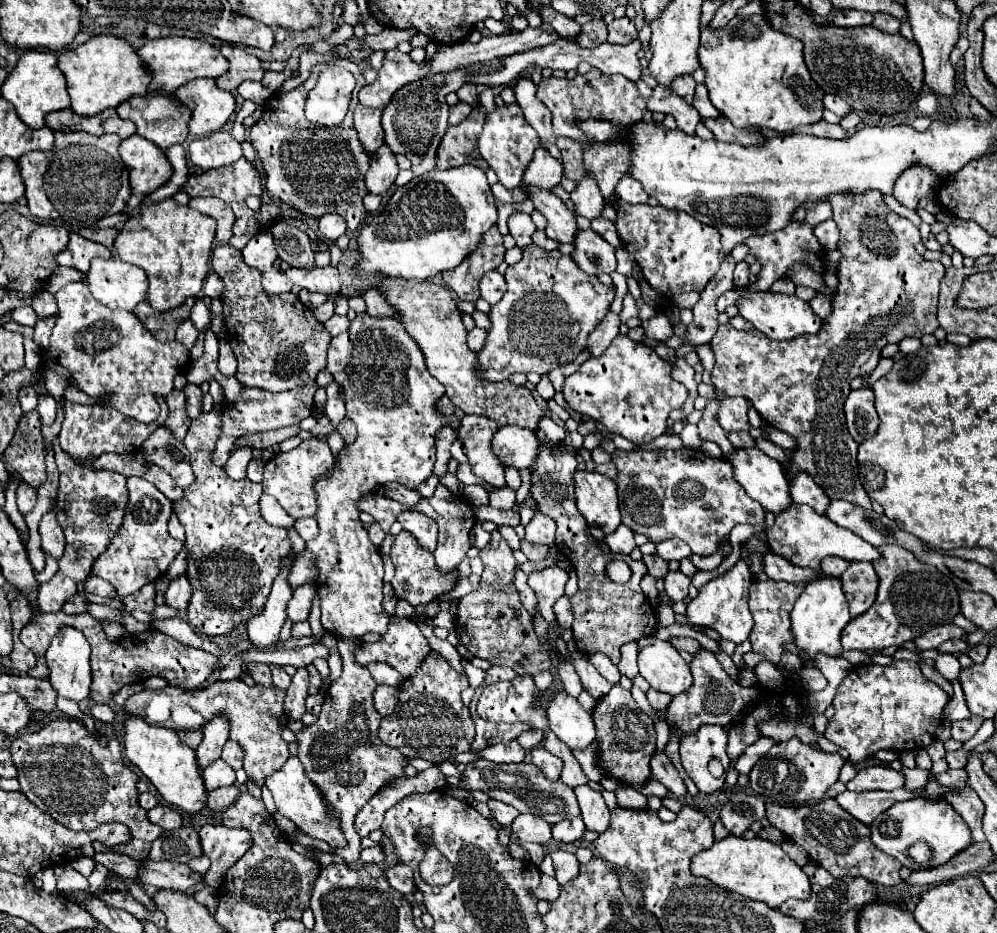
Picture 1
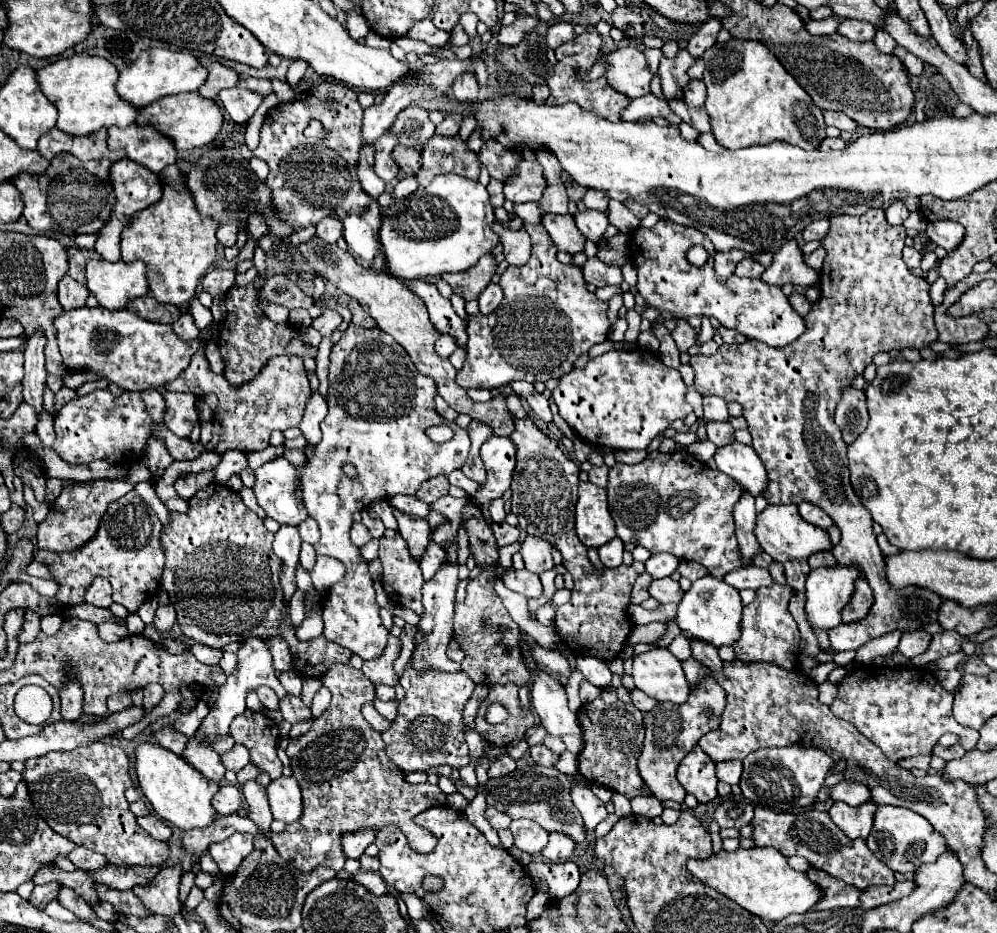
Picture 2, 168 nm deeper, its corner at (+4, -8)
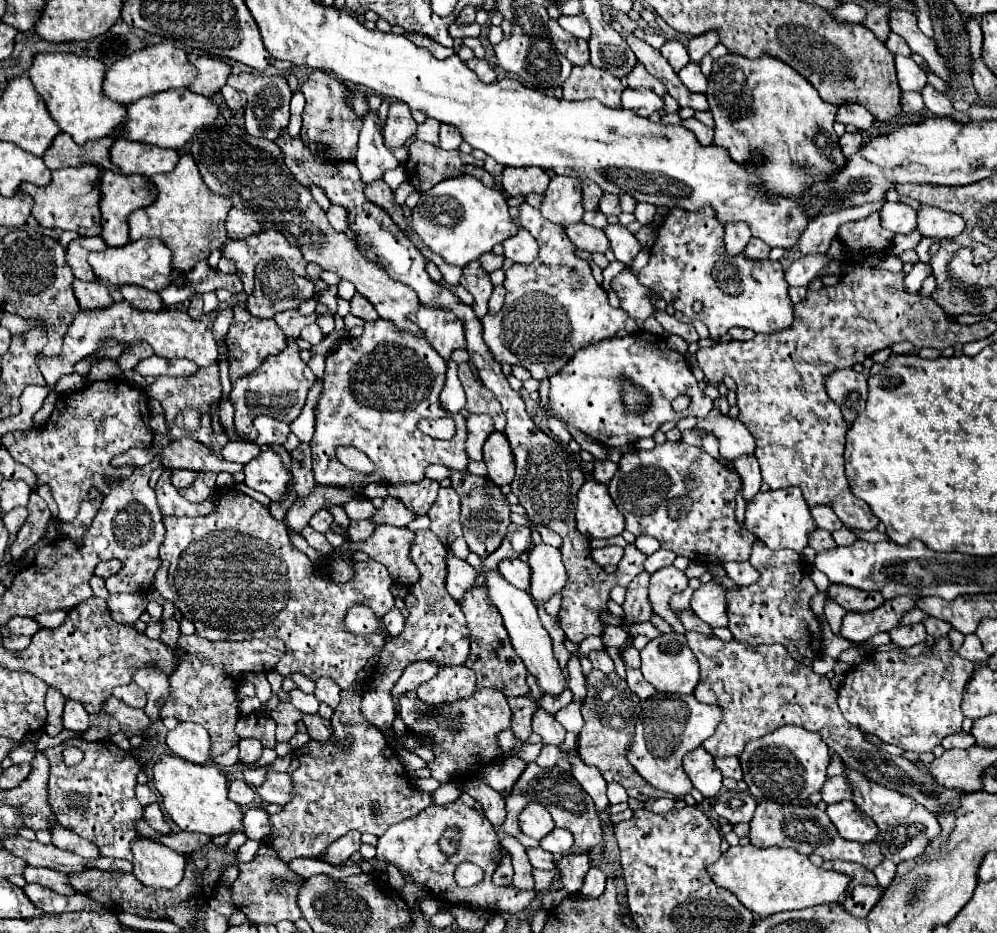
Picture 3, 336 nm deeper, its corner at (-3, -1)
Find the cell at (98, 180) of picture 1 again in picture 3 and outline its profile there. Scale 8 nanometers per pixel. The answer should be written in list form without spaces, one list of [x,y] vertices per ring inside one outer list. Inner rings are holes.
[[[76,166],[52,172],[52,182],[48,186],[32,186],[24,182],[20,190],[34,198],[32,216],[38,220],[40,226],[80,232],[80,236],[96,236],[100,234],[98,184],[100,184],[100,170],[96,166]]]

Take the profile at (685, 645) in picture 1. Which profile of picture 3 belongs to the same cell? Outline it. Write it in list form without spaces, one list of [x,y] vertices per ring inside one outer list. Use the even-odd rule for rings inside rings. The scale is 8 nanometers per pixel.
[[[686,632],[686,640],[700,662],[700,682],[694,692],[696,700],[718,704],[724,712],[714,736],[702,744],[702,748],[712,756],[738,756],[746,742],[774,732],[784,724],[796,724],[810,732],[818,732],[848,766],[860,770],[866,774],[866,778],[914,798],[930,812],[936,812],[940,804],[958,806],[960,790],[936,786],[930,774],[916,770],[910,760],[892,756],[886,750],[870,744],[858,726],[846,722],[838,710],[838,694],[832,690],[830,680],[826,676],[814,674],[812,668],[806,668],[804,664],[798,664],[784,646],[748,646],[736,640],[724,642],[716,636],[702,636],[696,632]]]

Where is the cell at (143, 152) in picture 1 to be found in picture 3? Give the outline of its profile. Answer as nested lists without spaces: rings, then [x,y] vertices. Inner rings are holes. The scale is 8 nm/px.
[[[102,172],[100,176],[100,212],[102,212],[102,238],[108,246],[124,246],[128,238],[128,214],[138,208],[150,206],[156,192],[152,190],[146,176],[124,176],[114,172]]]

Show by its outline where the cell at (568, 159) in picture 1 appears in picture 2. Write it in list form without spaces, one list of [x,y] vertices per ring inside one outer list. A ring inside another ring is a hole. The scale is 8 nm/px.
[[[563,173],[561,181],[565,183],[567,195],[569,195],[569,199],[573,199],[573,201],[579,201],[579,199],[585,195],[585,191],[587,191],[583,185],[577,185],[573,179],[569,179],[569,173]]]

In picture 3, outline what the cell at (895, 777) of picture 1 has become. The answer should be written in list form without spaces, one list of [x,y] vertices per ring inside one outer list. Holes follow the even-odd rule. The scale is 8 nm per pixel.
[[[844,776],[828,778],[824,782],[820,794],[822,794],[822,800],[826,804],[836,804],[836,802],[842,802],[842,800],[852,800],[852,790],[850,790],[850,784],[844,780]]]

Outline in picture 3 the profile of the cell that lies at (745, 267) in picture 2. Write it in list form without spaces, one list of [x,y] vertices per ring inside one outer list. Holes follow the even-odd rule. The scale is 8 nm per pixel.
[[[752,236],[750,242],[748,242],[748,246],[744,248],[744,254],[748,258],[752,258],[752,260],[764,260],[770,254],[770,246],[766,242],[762,242],[762,240],[758,240],[758,238]]]

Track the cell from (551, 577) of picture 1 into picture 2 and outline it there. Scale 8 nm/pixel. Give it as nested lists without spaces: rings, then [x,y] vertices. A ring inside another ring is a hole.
[[[521,569],[521,571],[509,571],[503,579],[503,583],[515,591],[515,593],[521,593],[525,597],[541,597],[543,593],[543,585],[539,581],[539,575],[535,573],[527,573],[527,569]]]

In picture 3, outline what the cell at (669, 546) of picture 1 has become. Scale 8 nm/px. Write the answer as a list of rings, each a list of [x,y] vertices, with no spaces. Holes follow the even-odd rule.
[[[660,548],[660,550],[656,550],[654,554],[650,554],[650,556],[646,558],[644,570],[660,570],[660,568],[664,568],[664,566],[670,566],[670,564],[674,562],[674,558],[676,558],[676,554],[672,554],[670,550]]]

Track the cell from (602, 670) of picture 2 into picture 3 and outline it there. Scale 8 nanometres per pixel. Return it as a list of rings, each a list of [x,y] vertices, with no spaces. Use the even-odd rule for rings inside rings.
[[[592,650],[592,652],[588,654],[588,658],[590,658],[592,666],[594,666],[596,670],[602,670],[604,674],[610,674],[610,672],[614,670],[614,662],[612,662],[612,658],[608,656],[606,650]]]

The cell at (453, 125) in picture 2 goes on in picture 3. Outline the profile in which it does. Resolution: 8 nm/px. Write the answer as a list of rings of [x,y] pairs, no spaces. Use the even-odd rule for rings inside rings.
[[[440,126],[440,148],[442,150],[458,150],[462,144],[460,134],[456,134],[456,128],[452,126]]]

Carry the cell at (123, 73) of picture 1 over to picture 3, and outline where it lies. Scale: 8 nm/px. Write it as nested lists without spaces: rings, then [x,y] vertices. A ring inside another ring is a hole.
[[[36,54],[28,76],[36,92],[42,96],[52,120],[58,128],[72,136],[76,144],[104,138],[124,124],[126,108],[108,100],[102,92],[106,68],[100,60],[76,54]]]

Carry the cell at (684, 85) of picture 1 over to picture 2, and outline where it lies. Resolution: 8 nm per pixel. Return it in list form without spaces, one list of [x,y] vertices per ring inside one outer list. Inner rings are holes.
[[[681,49],[675,59],[661,59],[661,63],[659,63],[659,77],[661,77],[663,95],[667,99],[683,99],[683,89],[689,83],[687,69],[695,61],[697,59],[687,49]]]

